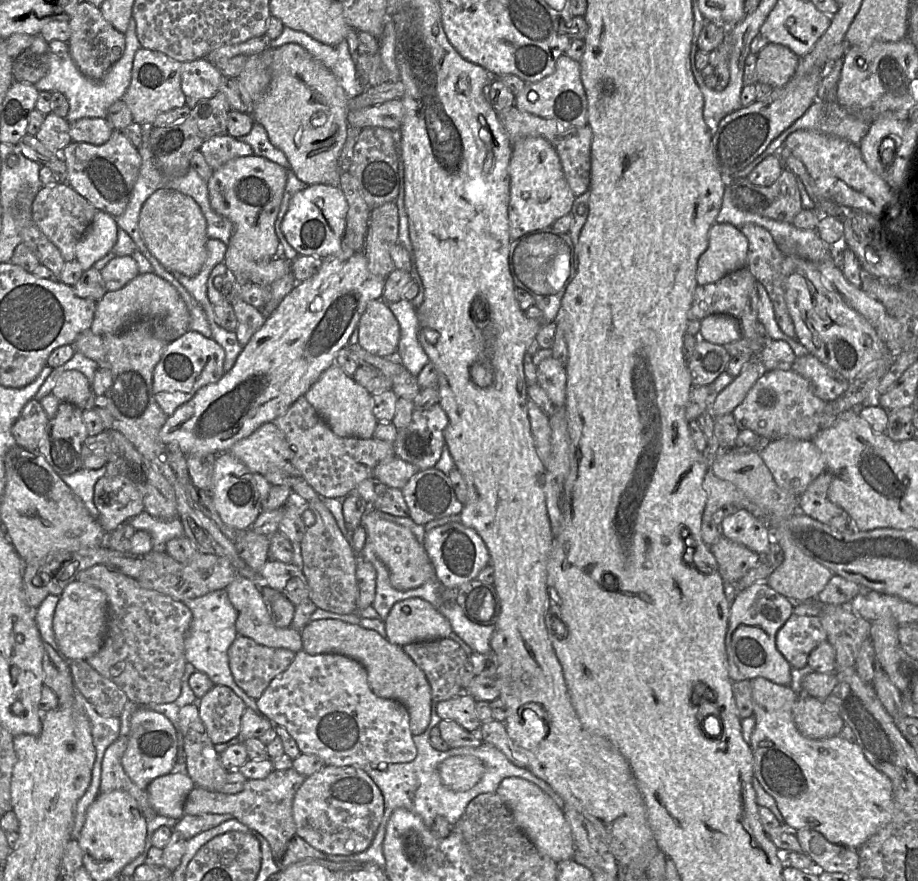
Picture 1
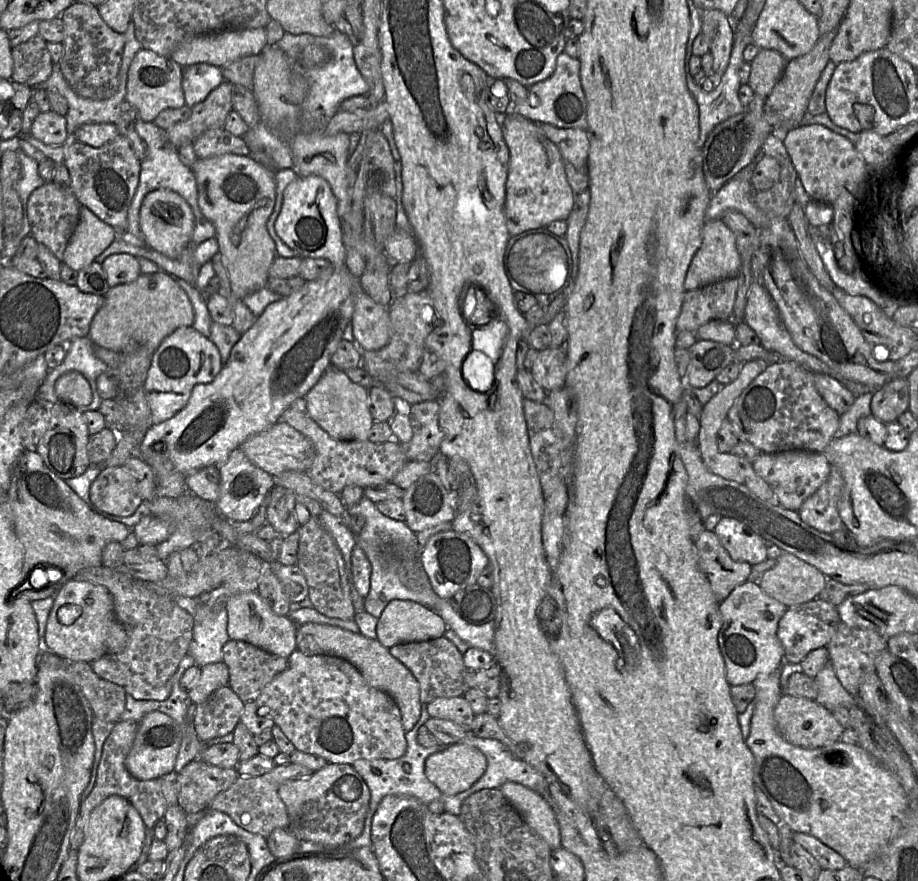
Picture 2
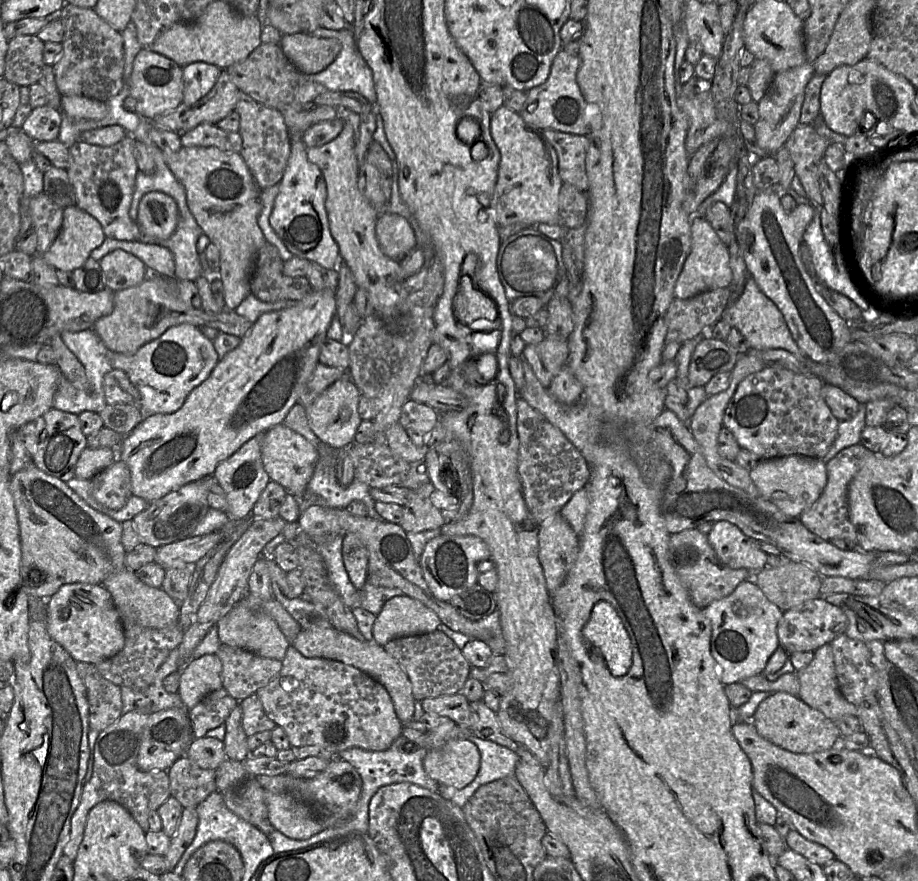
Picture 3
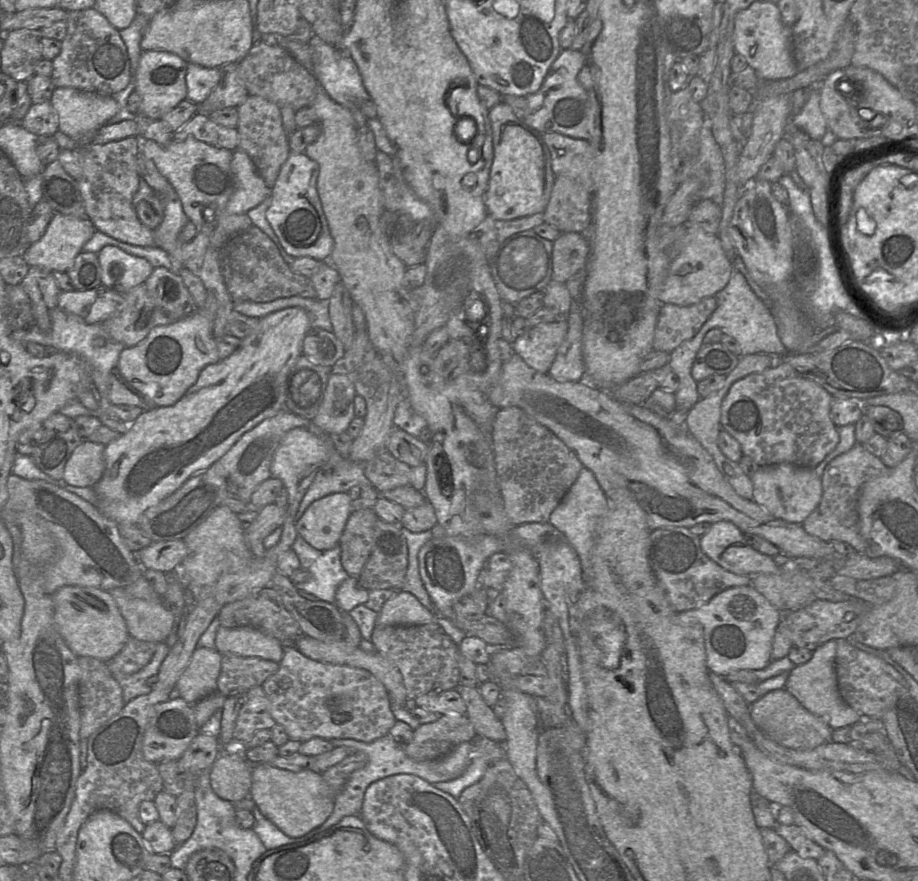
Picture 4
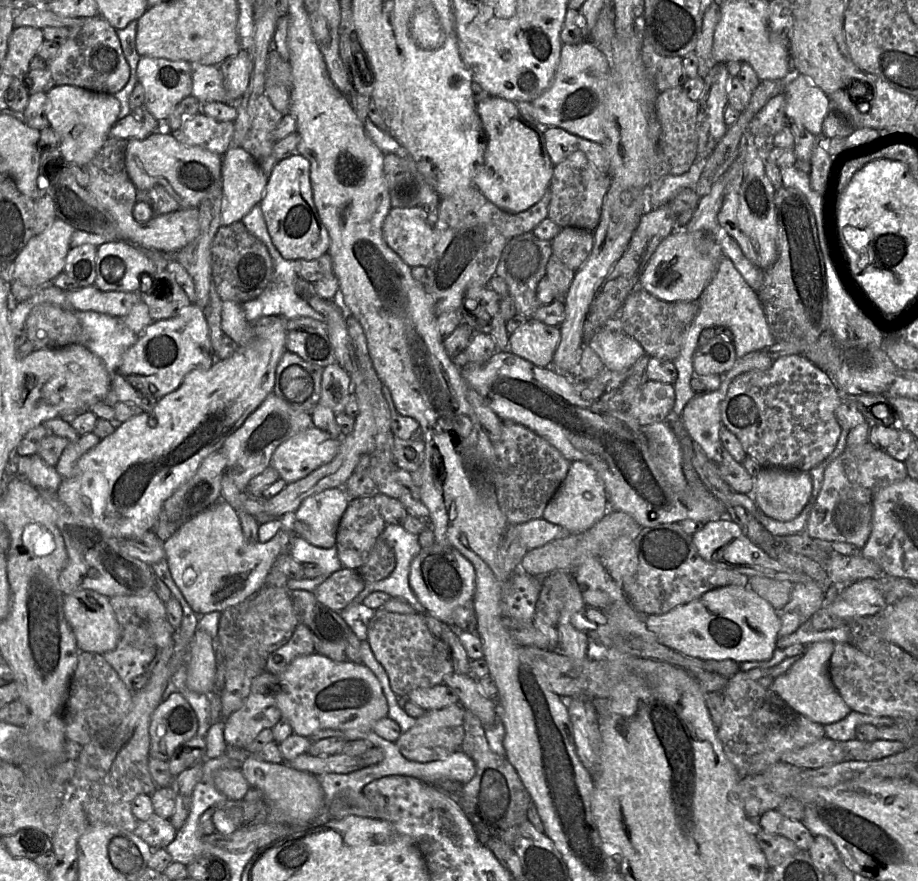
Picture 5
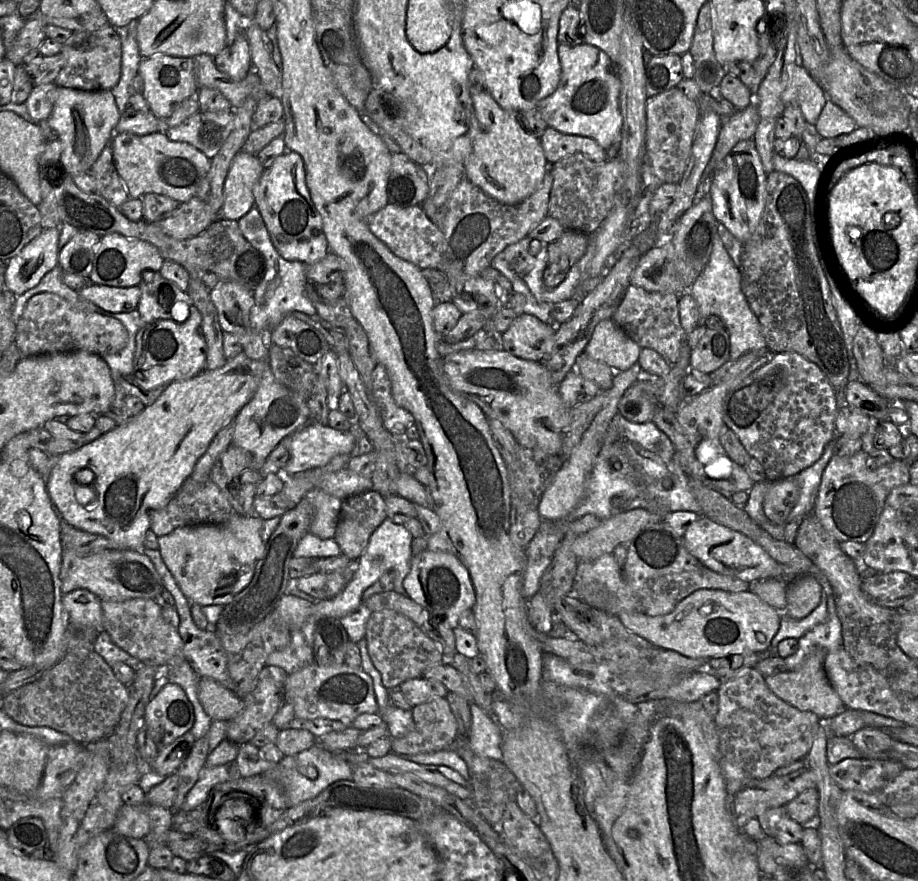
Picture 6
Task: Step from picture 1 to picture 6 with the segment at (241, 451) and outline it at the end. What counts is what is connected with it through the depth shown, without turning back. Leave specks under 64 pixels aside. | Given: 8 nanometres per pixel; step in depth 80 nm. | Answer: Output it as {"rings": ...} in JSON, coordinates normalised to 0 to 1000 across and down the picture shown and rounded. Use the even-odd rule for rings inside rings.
{"rings":[[[337,479],[318,496],[315,521],[306,532],[312,538],[321,539],[351,530],[369,516],[385,514],[388,506],[386,486],[369,489]]]}

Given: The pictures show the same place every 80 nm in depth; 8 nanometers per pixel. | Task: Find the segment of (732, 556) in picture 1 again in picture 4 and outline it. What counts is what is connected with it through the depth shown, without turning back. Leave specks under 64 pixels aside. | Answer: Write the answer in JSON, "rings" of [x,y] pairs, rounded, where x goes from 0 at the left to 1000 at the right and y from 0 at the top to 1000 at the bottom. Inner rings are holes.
{"rings":[[[746,598],[709,602],[707,637],[727,681],[737,695],[760,690],[792,667],[818,662],[814,653],[793,648],[775,636],[764,623],[763,608]]]}

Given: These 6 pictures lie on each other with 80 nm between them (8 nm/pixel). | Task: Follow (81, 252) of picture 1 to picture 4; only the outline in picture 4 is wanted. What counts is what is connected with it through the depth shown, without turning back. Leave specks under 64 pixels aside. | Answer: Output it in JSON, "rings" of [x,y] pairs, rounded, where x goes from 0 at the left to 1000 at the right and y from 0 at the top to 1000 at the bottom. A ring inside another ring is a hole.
{"rings":[[[59,242],[46,269],[40,275],[32,277],[24,292],[32,303],[42,302],[57,310],[61,308],[73,309],[103,262],[105,259],[97,247],[84,247],[77,244]]]}

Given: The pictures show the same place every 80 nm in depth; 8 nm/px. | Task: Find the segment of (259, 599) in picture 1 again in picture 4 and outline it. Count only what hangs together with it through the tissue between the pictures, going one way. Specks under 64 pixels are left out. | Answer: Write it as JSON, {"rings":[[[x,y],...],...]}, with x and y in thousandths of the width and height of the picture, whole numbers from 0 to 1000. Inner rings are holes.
{"rings":[[[240,709],[234,734],[241,743],[279,746],[301,753],[309,745],[309,734],[303,725],[272,711],[248,713]]]}

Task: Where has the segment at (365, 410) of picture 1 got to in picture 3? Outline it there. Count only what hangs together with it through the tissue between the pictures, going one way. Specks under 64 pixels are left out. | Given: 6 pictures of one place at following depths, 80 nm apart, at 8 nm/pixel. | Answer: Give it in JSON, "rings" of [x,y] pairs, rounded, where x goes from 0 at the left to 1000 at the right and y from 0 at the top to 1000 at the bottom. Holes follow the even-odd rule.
{"rings":[[[379,427],[367,430],[333,463],[338,486],[363,509],[373,509],[386,503],[387,491],[394,478],[390,469],[392,451],[391,442]]]}

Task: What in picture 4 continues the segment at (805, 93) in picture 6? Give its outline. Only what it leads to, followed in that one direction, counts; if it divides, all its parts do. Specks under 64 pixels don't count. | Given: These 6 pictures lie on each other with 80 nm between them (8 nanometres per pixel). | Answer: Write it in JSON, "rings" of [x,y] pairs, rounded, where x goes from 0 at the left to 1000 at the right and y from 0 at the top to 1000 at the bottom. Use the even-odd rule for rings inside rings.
{"rings":[[[892,100],[882,102],[879,115],[869,128],[862,132],[861,140],[885,158],[894,159],[901,149],[901,140],[893,123]]]}

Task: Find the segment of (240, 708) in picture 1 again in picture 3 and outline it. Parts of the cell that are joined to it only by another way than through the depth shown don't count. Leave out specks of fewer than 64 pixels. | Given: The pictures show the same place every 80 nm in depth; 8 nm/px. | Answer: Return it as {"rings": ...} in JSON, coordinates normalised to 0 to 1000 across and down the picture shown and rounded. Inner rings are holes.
{"rings":[[[244,781],[225,789],[206,806],[211,838],[223,837],[228,829],[244,822],[259,799]]]}

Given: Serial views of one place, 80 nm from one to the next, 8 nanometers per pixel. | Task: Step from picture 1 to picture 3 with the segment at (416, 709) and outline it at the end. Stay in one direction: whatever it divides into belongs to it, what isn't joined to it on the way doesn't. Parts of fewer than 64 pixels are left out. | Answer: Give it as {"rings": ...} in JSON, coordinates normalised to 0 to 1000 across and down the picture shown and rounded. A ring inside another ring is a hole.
{"rings":[[[362,712],[328,714],[318,732],[333,747],[354,747],[370,750],[404,767],[423,784],[432,814],[439,824],[450,816],[453,795],[450,790],[449,776],[435,751],[408,728],[391,728],[382,720]]]}

